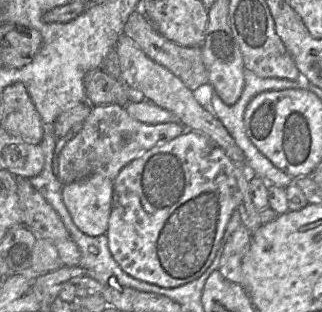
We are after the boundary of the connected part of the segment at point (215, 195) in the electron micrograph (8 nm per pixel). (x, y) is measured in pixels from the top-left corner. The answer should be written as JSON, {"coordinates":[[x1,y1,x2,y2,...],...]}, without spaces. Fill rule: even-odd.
{"coordinates":[[186,130,131,161,114,179,106,231,108,248,129,276,162,288,175,288,199,278,211,265,235,210,234,162,208,136]]}

